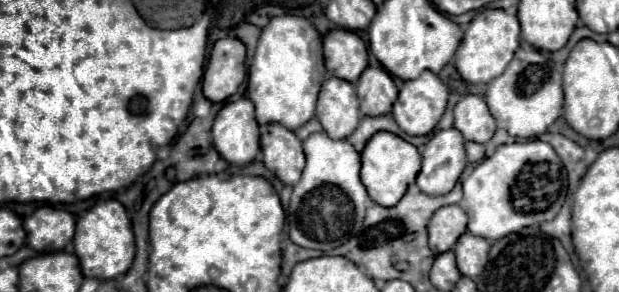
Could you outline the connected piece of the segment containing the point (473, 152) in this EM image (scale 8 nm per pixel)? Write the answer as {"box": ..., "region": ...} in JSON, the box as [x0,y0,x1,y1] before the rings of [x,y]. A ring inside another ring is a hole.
{"box":[465,142,485,162],"region":[[[467,142],[467,144],[465,144],[465,150],[467,150],[467,160],[469,160],[469,162],[479,162],[479,160],[485,158],[485,146],[483,146],[483,144]]]}

